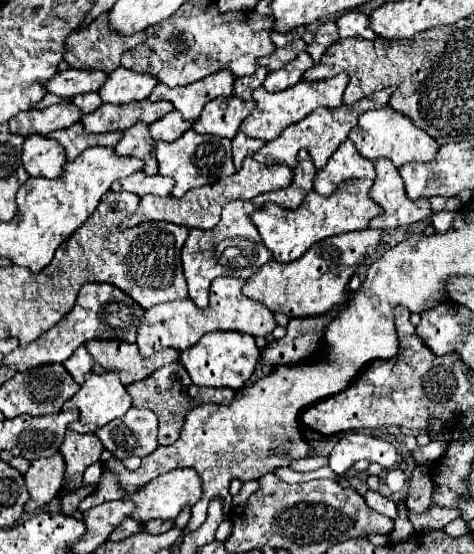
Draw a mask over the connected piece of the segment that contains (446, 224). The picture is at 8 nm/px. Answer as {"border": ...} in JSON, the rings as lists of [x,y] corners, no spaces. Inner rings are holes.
{"border":[[[439,213],[439,215],[433,215],[431,217],[431,223],[433,223],[433,227],[435,227],[435,231],[437,233],[445,233],[449,227],[451,227],[451,221],[453,221],[453,217],[455,217],[455,213]]]}

